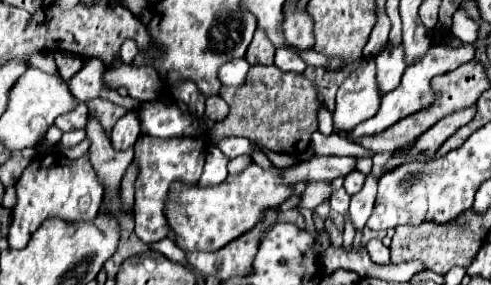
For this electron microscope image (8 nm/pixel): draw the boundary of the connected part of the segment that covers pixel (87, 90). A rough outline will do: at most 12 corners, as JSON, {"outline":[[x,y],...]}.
{"outline":[[97,56],[69,80],[79,102],[105,98],[135,108],[139,102],[121,98],[103,82],[107,64]]}

